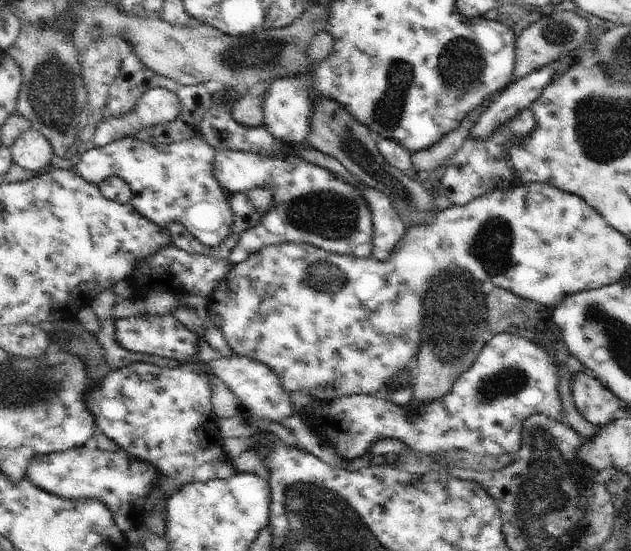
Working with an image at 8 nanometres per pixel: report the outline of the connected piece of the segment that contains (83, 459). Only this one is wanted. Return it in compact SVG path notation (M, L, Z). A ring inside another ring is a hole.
M77 446L62 452L34 455L26 467L24 479L50 494L67 499L92 499L104 503L110 510L116 526L124 533L145 522L142 505L163 476L149 462L132 457L124 449L103 451Z

